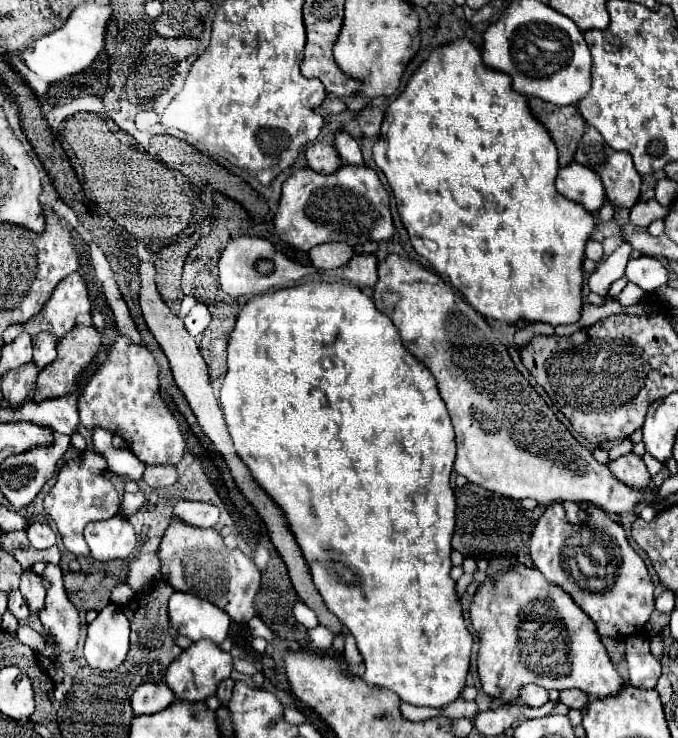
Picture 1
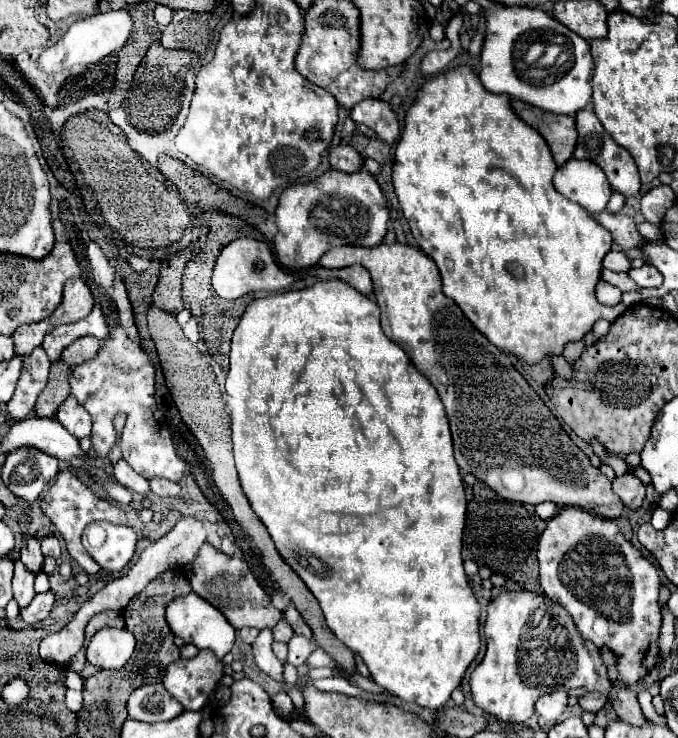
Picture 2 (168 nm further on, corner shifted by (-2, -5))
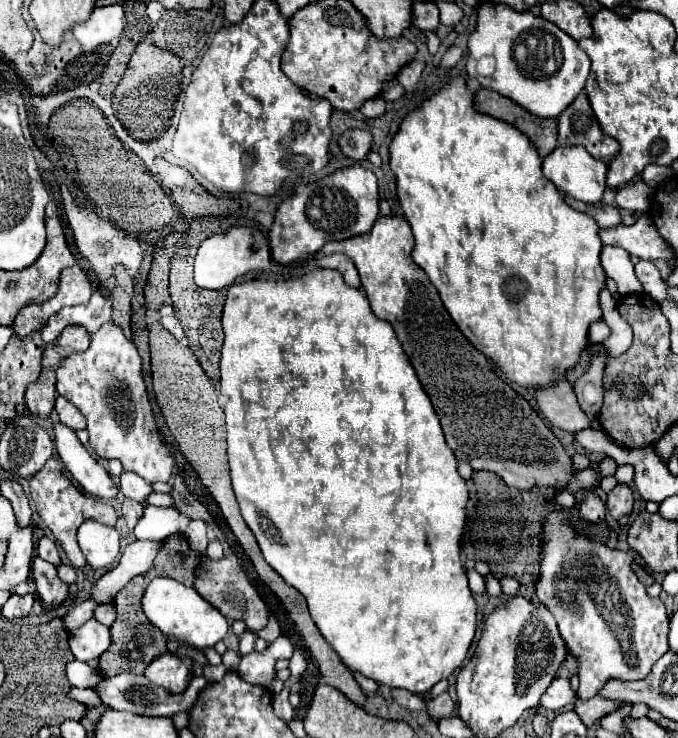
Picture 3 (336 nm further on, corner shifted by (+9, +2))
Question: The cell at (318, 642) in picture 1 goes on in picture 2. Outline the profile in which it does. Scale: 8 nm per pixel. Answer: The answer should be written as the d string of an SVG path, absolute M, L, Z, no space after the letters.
M293 636L289 640L289 656L287 656L287 662L293 664L293 666L299 666L307 660L307 656L317 648L317 642L315 640L307 640L303 636Z

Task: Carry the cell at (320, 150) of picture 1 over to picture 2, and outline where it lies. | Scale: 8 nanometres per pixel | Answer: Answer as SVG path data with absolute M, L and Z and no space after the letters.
M335 146L329 152L329 162L333 164L335 170L343 170L343 172L357 172L363 168L363 156L353 148L353 146Z

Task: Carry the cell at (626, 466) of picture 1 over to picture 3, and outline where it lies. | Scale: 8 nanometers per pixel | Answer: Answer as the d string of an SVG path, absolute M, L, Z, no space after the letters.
M618 483L610 493L608 493L608 511L612 513L614 519L618 519L620 515L626 515L632 511L632 503L634 503L634 497L632 497L632 489L624 483Z

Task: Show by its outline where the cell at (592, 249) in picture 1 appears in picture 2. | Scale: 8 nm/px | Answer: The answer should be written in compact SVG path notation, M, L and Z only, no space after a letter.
M613 248L603 260L603 268L609 268L613 272L629 272L631 270L631 262L629 262L629 258L627 258L627 254L623 250Z

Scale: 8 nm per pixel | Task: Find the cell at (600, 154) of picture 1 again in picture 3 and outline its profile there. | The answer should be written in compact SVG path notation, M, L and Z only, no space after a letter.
M580 93L558 115L558 145L584 145L594 159L604 163L610 163L620 151L620 145L602 133L586 93Z

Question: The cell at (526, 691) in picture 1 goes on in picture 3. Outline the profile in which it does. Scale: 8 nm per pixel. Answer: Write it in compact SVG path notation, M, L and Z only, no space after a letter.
M554 679L550 687L544 691L540 697L540 707L550 709L550 711L560 711L564 705L574 697L574 691L570 687L568 679Z

